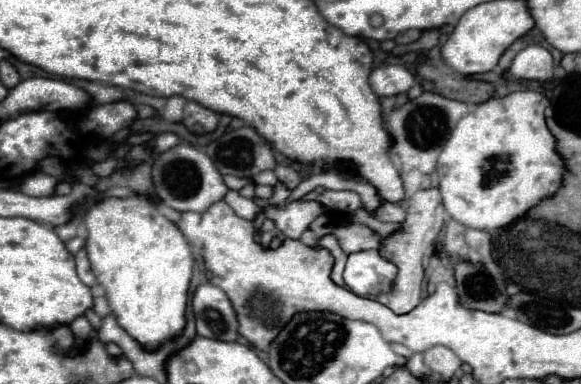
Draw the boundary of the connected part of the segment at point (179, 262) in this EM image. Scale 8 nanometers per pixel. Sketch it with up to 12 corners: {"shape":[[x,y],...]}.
{"shape":[[145,196],[85,214],[87,256],[147,352],[187,324],[193,256]]}

